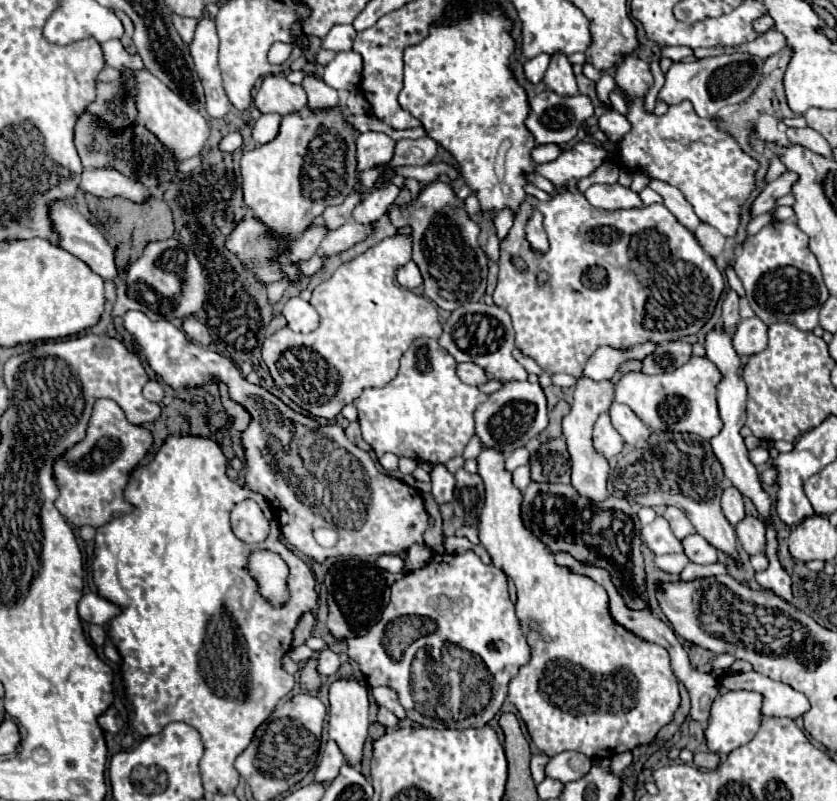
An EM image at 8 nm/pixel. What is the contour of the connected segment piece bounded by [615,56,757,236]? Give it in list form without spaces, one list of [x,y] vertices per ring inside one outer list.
[[[627,56],[615,72],[615,82],[629,104],[627,120],[633,126],[619,142],[619,162],[629,170],[645,168],[651,178],[679,188],[703,222],[713,224],[723,236],[733,236],[737,232],[741,204],[755,186],[757,162],[729,134],[721,132],[715,120],[699,120],[691,102],[669,106],[665,116],[647,114],[643,110],[643,98],[653,86],[653,74],[641,58]]]

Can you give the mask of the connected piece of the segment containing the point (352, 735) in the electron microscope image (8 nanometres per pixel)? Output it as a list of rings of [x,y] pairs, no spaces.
[[[339,678],[329,688],[329,738],[335,740],[345,754],[347,762],[359,766],[363,756],[363,744],[367,738],[369,726],[369,688],[365,680],[355,678]]]

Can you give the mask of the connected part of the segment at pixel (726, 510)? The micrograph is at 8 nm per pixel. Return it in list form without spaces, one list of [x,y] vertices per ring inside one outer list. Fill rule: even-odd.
[[[727,486],[721,496],[721,508],[725,518],[735,526],[737,522],[743,520],[745,510],[743,510],[743,496],[735,486]]]

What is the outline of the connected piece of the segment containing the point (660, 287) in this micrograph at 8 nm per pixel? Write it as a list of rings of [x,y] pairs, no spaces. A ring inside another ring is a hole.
[[[563,190],[555,192],[551,202],[539,202],[533,196],[527,195],[527,200],[521,204],[513,228],[501,242],[499,282],[493,292],[493,300],[497,306],[505,308],[511,314],[517,342],[515,346],[521,348],[523,354],[531,356],[547,374],[563,372],[579,378],[589,356],[599,346],[607,344],[615,348],[625,348],[645,343],[647,340],[658,345],[699,332],[703,324],[711,318],[723,286],[723,276],[717,270],[713,258],[699,246],[693,232],[679,224],[679,220],[663,204],[607,212],[591,206],[581,192]],[[534,209],[543,214],[543,226],[549,236],[549,252],[544,255],[533,252],[529,242],[523,238],[523,226]],[[513,254],[521,256],[525,261],[525,274],[517,272],[517,268],[509,262]],[[539,270],[545,270],[551,276],[545,286],[537,286],[535,282],[535,274]],[[639,286],[643,290],[641,296],[635,296],[633,308],[633,294],[639,290]]]

